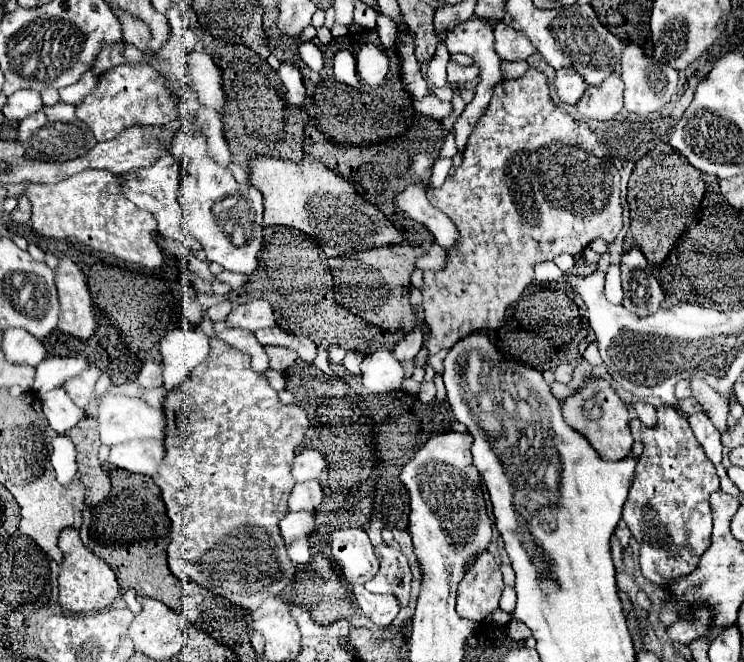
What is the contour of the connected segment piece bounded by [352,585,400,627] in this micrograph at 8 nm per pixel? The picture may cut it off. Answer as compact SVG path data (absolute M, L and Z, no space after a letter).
M356 585L352 589L358 607L362 609L362 613L376 625L386 627L394 621L394 617L400 611L398 601L394 601L394 597L390 595L374 595L370 591L366 591L362 585Z

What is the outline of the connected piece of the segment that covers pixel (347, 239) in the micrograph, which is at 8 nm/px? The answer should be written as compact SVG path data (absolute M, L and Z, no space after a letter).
M252 155L248 161L248 179L264 197L264 227L294 227L316 239L328 257L404 241L404 235L384 213L360 199L348 181L308 157L296 163L270 155Z

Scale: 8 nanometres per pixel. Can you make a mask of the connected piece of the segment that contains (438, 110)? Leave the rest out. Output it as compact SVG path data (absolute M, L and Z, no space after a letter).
M428 93L428 95L422 97L422 99L414 99L414 101L412 101L412 107L414 107L418 113L424 113L424 115L430 115L430 117L439 120L449 116L453 111L450 102L443 102L440 101L440 99L436 99L432 93Z

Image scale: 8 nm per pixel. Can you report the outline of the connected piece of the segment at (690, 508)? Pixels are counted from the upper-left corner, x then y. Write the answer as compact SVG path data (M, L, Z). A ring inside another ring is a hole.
M660 405L656 413L658 427L646 427L638 419L630 421L632 437L644 443L644 453L636 467L622 519L640 545L642 575L666 589L670 581L674 583L694 573L702 553L710 547L712 511L708 499L720 489L720 481L688 421L670 405Z

